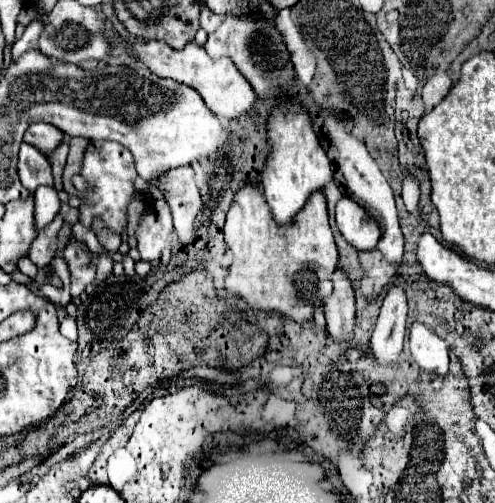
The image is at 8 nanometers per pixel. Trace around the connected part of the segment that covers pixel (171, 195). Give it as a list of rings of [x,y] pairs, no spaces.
[[[186,165],[186,167],[176,167],[166,171],[152,183],[152,187],[164,193],[164,199],[172,209],[174,227],[178,229],[182,241],[190,239],[194,219],[202,207],[192,167]]]

